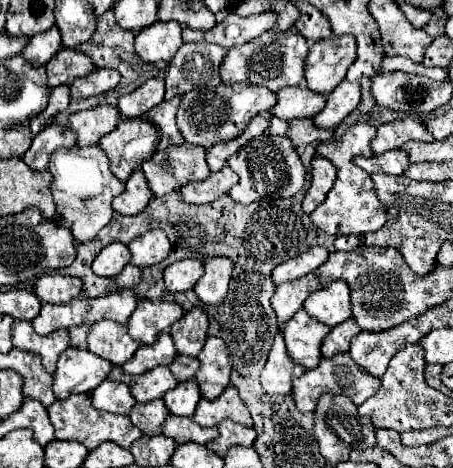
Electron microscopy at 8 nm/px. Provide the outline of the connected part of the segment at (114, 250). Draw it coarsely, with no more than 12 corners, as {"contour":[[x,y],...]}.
{"contour":[[113,242],[93,260],[93,272],[117,276],[131,258],[129,248]]}

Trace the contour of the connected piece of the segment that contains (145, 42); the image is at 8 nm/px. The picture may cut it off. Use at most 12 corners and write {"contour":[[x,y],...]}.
{"contour":[[157,20],[135,34],[143,62],[169,62],[181,48],[181,24]]}

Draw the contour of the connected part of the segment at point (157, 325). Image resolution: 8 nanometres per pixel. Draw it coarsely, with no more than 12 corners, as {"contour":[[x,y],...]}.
{"contour":[[139,300],[129,336],[153,344],[183,316],[177,302]]}

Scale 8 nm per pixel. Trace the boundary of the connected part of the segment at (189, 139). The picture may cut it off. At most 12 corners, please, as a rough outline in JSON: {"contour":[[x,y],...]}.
{"contour":[[219,84],[181,96],[177,126],[209,150],[237,138],[275,106],[255,84]]}

